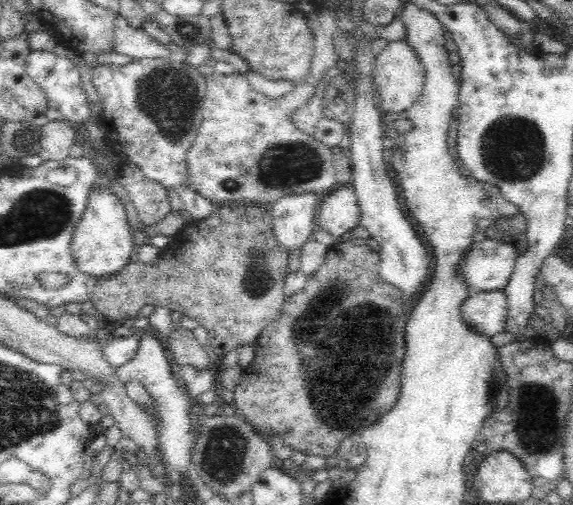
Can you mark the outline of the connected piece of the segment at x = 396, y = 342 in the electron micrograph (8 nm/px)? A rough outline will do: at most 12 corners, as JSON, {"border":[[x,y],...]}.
{"border":[[338,239],[231,403],[339,460],[398,402],[401,291]]}

